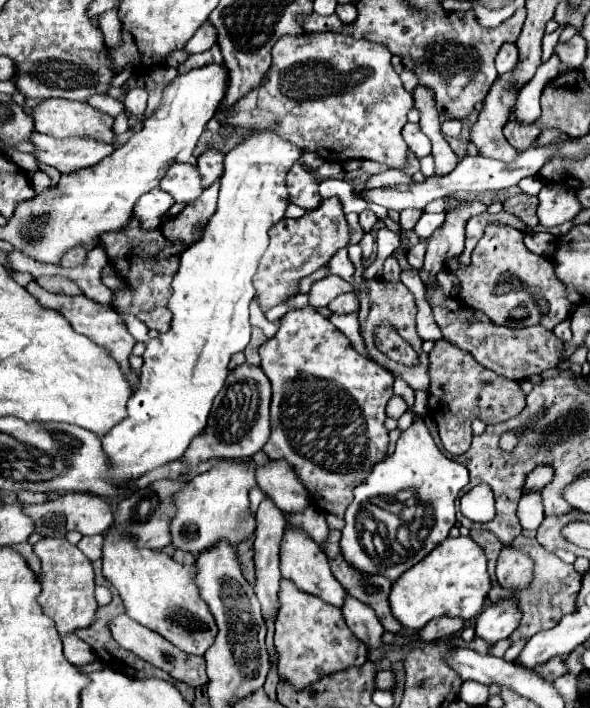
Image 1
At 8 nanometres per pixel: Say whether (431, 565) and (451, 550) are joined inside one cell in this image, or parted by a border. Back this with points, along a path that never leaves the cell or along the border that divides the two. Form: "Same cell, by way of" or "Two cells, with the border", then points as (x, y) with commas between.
Same cell, by way of (444, 560)

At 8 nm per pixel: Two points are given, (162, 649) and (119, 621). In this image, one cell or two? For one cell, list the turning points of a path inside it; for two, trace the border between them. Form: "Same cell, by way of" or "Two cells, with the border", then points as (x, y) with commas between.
Same cell, by way of (142, 633)

